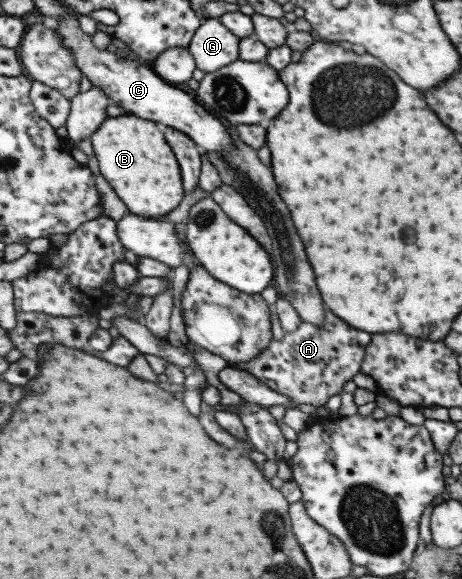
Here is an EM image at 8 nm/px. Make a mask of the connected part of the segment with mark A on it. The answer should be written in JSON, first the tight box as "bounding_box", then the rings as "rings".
{"bounding_box":[233,308,370,406],"rings":[[[325,308],[322,325],[311,325],[306,321],[301,321],[295,331],[283,331],[283,337],[279,340],[270,337],[269,345],[266,345],[257,357],[250,359],[247,363],[236,363],[233,368],[245,370],[255,379],[262,381],[269,389],[286,395],[293,403],[324,406],[328,397],[339,395],[342,392],[343,383],[351,380],[360,371],[364,349],[370,341],[369,333],[353,329]]]}

